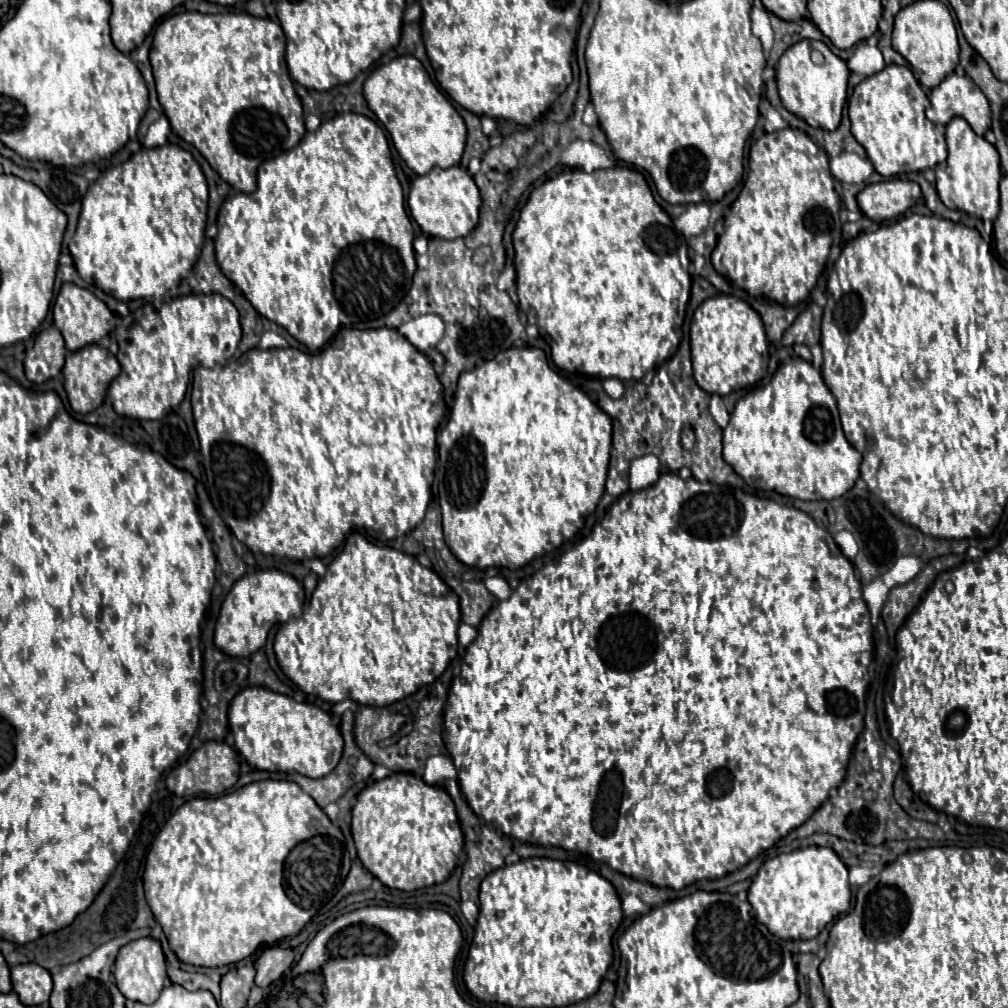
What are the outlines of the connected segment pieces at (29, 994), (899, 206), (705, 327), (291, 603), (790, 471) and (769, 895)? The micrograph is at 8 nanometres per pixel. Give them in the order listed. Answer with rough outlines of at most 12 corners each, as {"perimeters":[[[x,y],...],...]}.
{"perimeters":[[[36,963],[16,965],[10,979],[22,1005],[46,1005],[52,977]],[[892,179],[860,191],[858,207],[882,223],[920,197],[918,183]],[[706,299],[690,325],[706,393],[756,385],[768,369],[760,315]],[[276,569],[244,575],[220,607],[214,645],[248,657],[300,617],[304,589]],[[800,357],[736,403],[746,485],[832,501],[860,475],[834,395]],[[830,847],[768,859],[752,917],[780,939],[816,937],[850,911]]]}

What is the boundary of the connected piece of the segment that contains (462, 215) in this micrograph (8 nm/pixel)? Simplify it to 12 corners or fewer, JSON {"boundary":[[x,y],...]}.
{"boundary":[[458,165],[416,177],[410,215],[430,237],[466,237],[480,191]]}

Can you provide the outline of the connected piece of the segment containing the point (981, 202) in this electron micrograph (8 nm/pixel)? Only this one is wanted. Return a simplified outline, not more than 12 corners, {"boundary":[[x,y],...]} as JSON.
{"boundary":[[962,117],[946,125],[948,161],[934,169],[946,207],[994,221],[996,147]]}

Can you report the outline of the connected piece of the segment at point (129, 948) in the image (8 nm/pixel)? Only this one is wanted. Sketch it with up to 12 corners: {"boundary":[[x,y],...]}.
{"boundary":[[156,939],[124,945],[116,985],[130,1001],[154,1003],[166,981]]}

